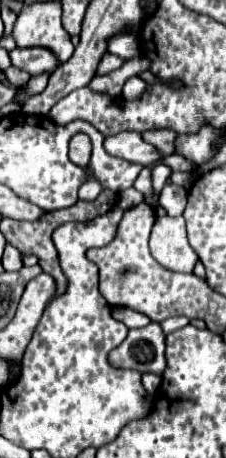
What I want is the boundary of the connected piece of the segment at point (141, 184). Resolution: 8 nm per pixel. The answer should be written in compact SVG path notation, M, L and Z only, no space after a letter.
M147 167L139 173L139 177L137 177L137 181L135 181L133 187L145 195L145 203L155 205L153 203L153 187L151 187L151 171Z

